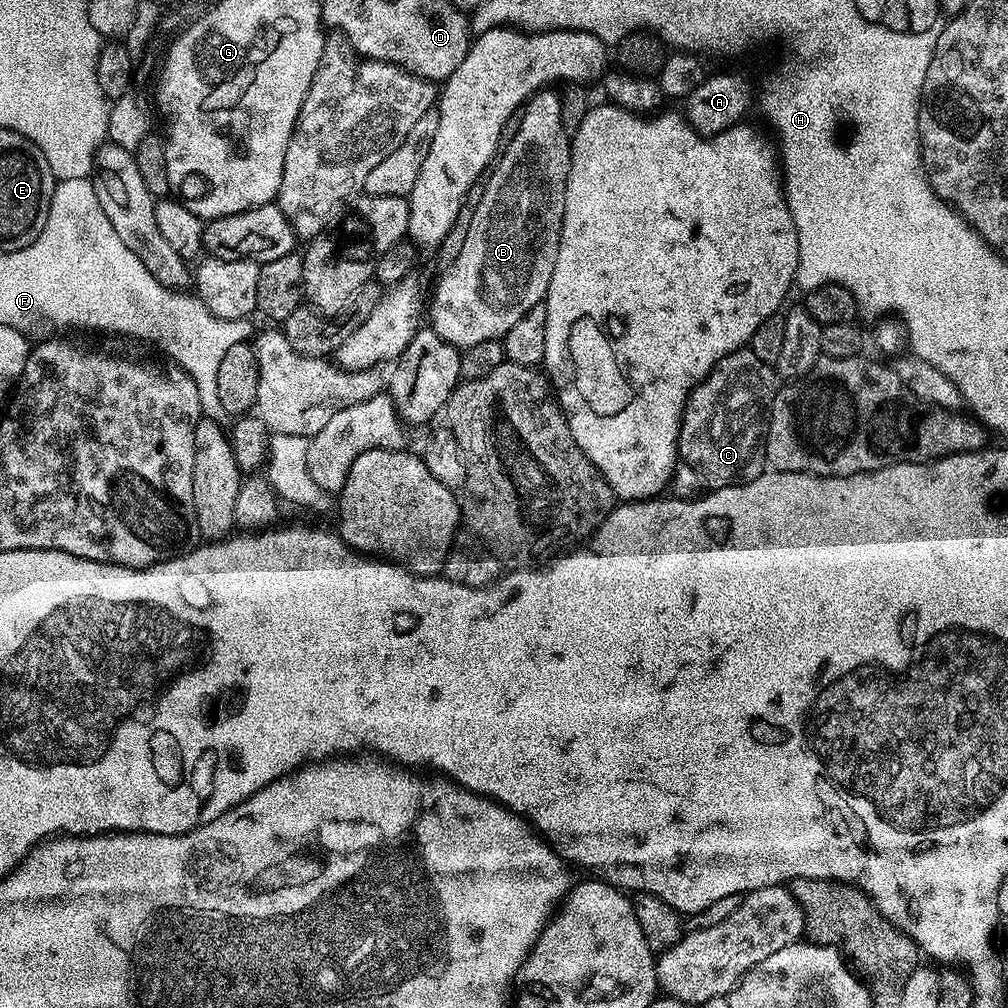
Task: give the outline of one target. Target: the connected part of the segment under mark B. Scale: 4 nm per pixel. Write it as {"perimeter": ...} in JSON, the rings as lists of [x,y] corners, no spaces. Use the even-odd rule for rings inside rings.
{"perimeter":[[[541,90],[528,97],[523,107],[522,126],[511,133],[512,141],[503,145],[494,167],[487,173],[486,194],[482,194],[482,202],[478,202],[474,210],[466,242],[462,242],[462,254],[439,273],[440,281],[432,296],[430,326],[458,349],[503,338],[526,310],[545,303],[554,262],[558,262],[564,195],[572,161],[570,137],[562,130],[561,93],[552,91]]]}

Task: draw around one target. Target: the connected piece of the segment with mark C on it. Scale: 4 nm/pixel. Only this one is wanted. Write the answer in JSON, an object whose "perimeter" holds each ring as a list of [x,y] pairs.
{"perimeter":[[[742,347],[736,352],[731,352],[726,358],[722,358],[710,370],[710,374],[702,383],[688,395],[688,401],[684,404],[684,412],[680,415],[680,436],[676,440],[678,456],[683,463],[693,468],[701,481],[709,489],[728,488],[731,484],[744,484],[747,480],[758,478],[766,470],[766,457],[764,455],[764,441],[768,438],[768,413],[772,406],[772,399],[776,397],[778,391],[778,373],[773,365],[762,362],[762,358],[758,358],[747,347]]]}

